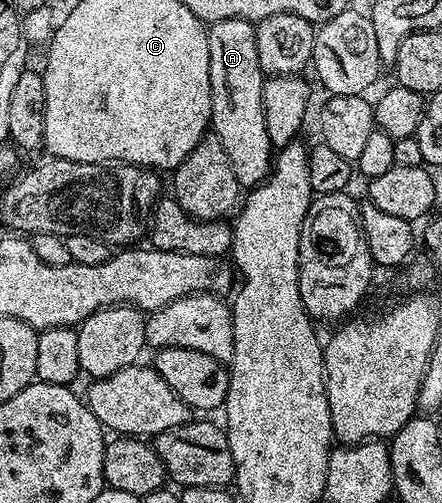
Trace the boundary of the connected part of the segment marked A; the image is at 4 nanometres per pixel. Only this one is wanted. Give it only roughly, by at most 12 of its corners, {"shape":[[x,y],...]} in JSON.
{"shape":[[207,27],[211,133],[241,188],[272,172],[256,27]]}

